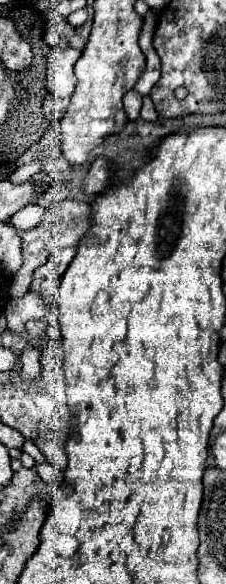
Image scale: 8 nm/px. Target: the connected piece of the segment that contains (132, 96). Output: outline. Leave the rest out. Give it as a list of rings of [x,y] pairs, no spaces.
[[[128,91],[124,95],[124,109],[128,113],[128,119],[138,119],[140,115],[140,107],[142,107],[142,95],[138,91]]]

